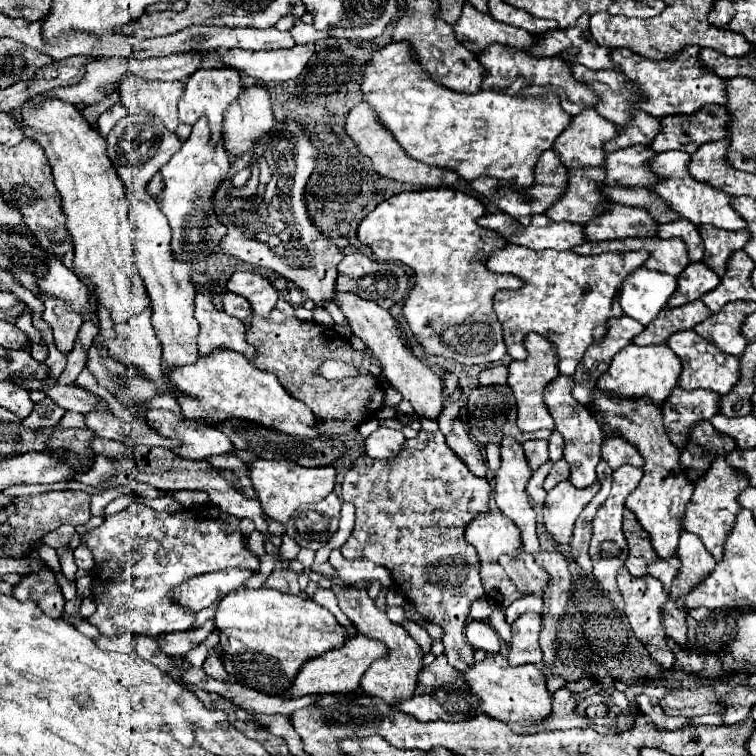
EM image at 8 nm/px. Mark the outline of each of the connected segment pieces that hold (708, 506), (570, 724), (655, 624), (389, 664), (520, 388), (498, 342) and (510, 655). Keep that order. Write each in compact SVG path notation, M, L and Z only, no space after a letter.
M717 456L713 460L711 468L705 474L701 474L697 480L693 480L691 484L693 484L693 496L685 510L683 528L701 536L705 548L717 560L723 552L723 540L725 540L727 532L731 532L731 528L733 528L735 512L739 512L739 508L741 508L737 504L737 494L743 488L747 488L749 484L747 484L747 480L743 480L743 476L735 476L735 472L731 472L731 468L727 468L727 462L723 456Z
M565 688L557 690L553 694L553 708L547 720L541 720L537 726L531 726L535 732L545 732L545 730L565 730L565 728L589 728L591 722L587 718L579 718L573 710L573 694Z
M627 568L619 570L619 576L617 576L617 586L619 586L619 592L625 600L625 616L637 636L637 640L649 650L651 658L665 666L665 668L671 668L675 664L675 656L673 652L669 650L667 646L667 640L665 640L665 632L663 632L663 624L661 624L661 608L663 604L667 602L667 594L663 594L663 586L659 584L657 578L653 576L641 576L641 578L635 578L627 572Z
M335 588L337 600L341 610L349 616L349 620L355 624L355 628L359 630L359 634L373 638L373 640L381 640L387 646L387 654L381 656L379 660L375 660L369 670L363 674L361 678L361 690L369 696L377 696L387 704L395 704L397 700L403 698L411 698L415 684L417 684L417 676L421 672L421 658L423 658L423 650L421 646L409 636L409 632L399 626L393 624L385 612L381 612L375 602L367 596L367 590L357 590L357 588Z
M539 334L527 336L523 340L523 346L527 350L527 358L525 360L513 360L509 364L509 378L507 378L507 384L511 386L515 402L517 402L517 426L519 426L521 432L535 432L535 430L541 430L541 428L553 430L555 428L553 418L547 412L547 406L543 404L541 396L543 396L543 388L555 376L559 376L555 350L553 350L551 342L547 338L543 338L543 336L539 336Z
M429 188L421 192L401 192L383 200L357 228L359 242L363 242L377 260L397 260L413 270L415 286L403 304L403 316L413 338L429 356L443 356L459 364L493 364L507 354L501 324L493 312L493 296L501 288L517 290L523 282L517 276L493 274L485 268L487 254L497 246L503 248L507 242L499 238L497 232L477 224L477 218L483 214L483 204L473 196L451 188Z
M525 612L513 622L513 638L507 642L507 662L511 666L541 662L543 654L539 648L539 630L541 614L537 612Z

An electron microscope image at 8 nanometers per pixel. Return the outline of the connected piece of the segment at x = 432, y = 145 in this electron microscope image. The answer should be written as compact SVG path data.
M391 42L373 52L373 58L363 64L361 94L371 110L377 114L383 128L393 134L407 156L429 166L453 170L465 180L475 180L479 176L505 180L513 190L523 190L533 184L533 168L539 154L553 146L555 138L567 128L571 120L571 116L563 112L555 96L527 98L491 90L477 94L451 92L421 70L421 66L413 60L407 42Z

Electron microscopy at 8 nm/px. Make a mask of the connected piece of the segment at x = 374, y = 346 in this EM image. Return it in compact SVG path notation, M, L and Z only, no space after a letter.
M337 292L335 302L341 308L341 312L345 314L345 318L349 320L349 326L351 326L353 334L359 336L365 342L373 360L381 366L381 374L387 378L387 382L401 392L403 400L411 402L411 406L415 408L415 412L419 416L437 418L441 414L443 402L445 402L441 378L429 366L425 366L421 360L417 360L411 354L411 350L405 346L405 342L401 338L399 324L389 314L389 310L381 308L379 304L375 304L371 300L363 300L355 294L345 294L345 292L343 294Z

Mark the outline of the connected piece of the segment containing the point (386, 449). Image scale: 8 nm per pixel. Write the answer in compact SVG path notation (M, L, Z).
M379 426L373 434L365 438L365 454L371 458L391 458L399 452L405 436L399 430Z

